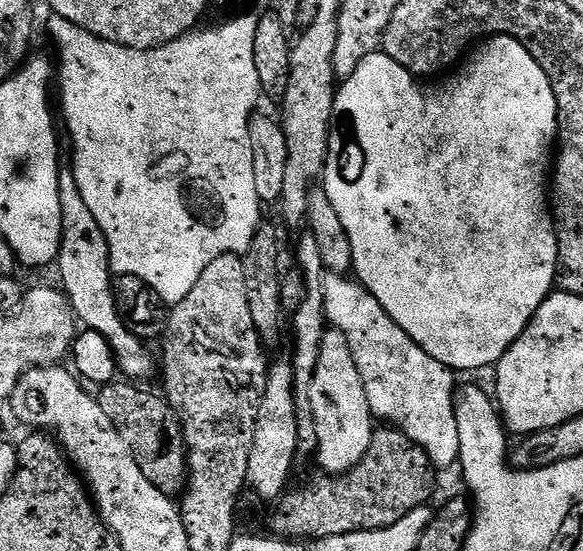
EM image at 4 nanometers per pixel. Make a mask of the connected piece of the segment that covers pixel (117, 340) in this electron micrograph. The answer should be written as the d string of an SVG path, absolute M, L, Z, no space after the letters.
M63 166L59 169L59 197L61 198L61 246L59 247L59 259L57 261L57 269L59 268L59 280L58 283L61 285L61 291L64 296L67 297L67 301L71 303L71 309L75 311L75 319L80 325L86 330L96 331L97 334L101 334L105 341L108 342L109 346L112 348L112 353L115 355L115 361L118 364L118 371L127 376L126 379L131 382L143 382L143 379L150 374L151 371L156 371L157 360L151 357L151 352L146 343L140 340L139 337L131 333L124 324L121 322L121 318L117 314L117 306L115 305L115 299L111 293L111 285L113 283L113 269L111 267L111 251L109 250L109 242L105 238L105 234L101 230L101 226L97 226L97 218L93 218L93 210L89 210L89 206L85 206L85 198L81 198L81 190L77 190L77 178L75 177L75 169L71 166Z

